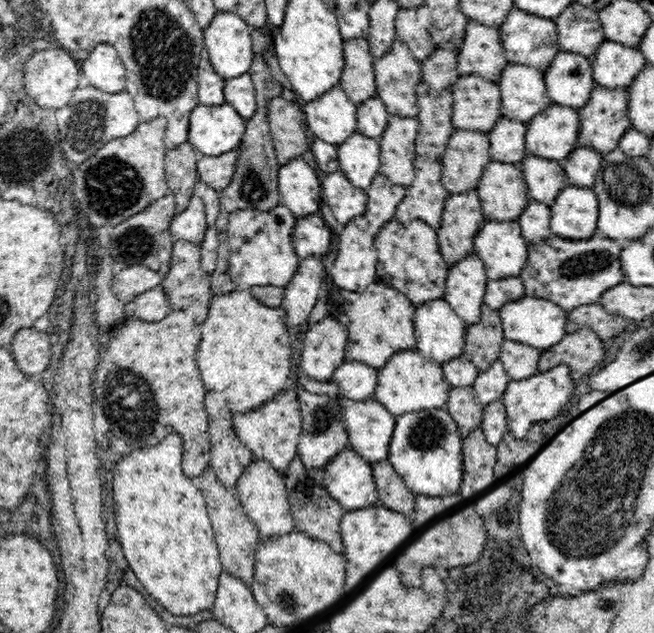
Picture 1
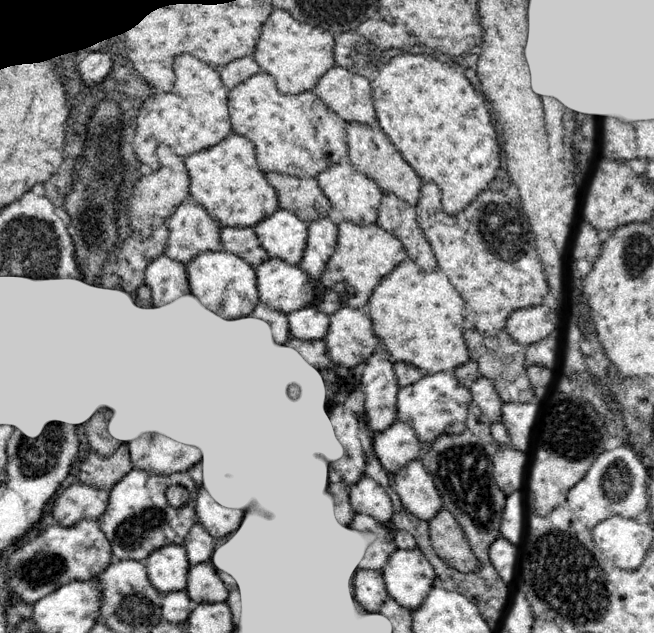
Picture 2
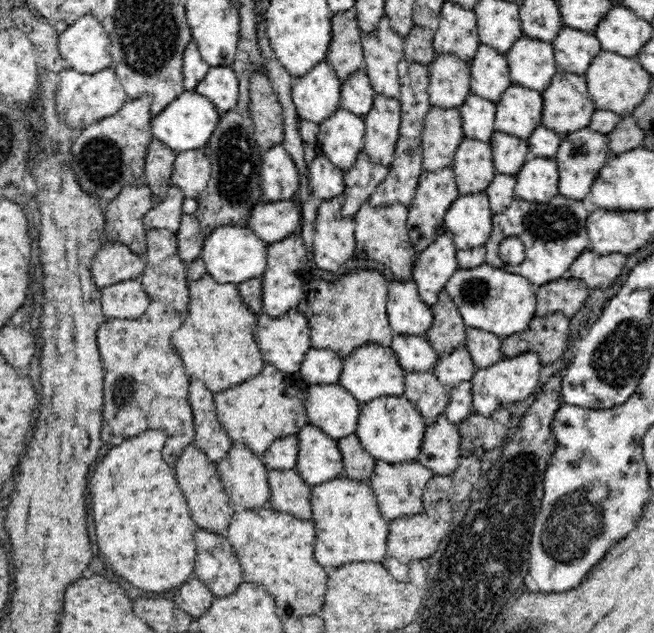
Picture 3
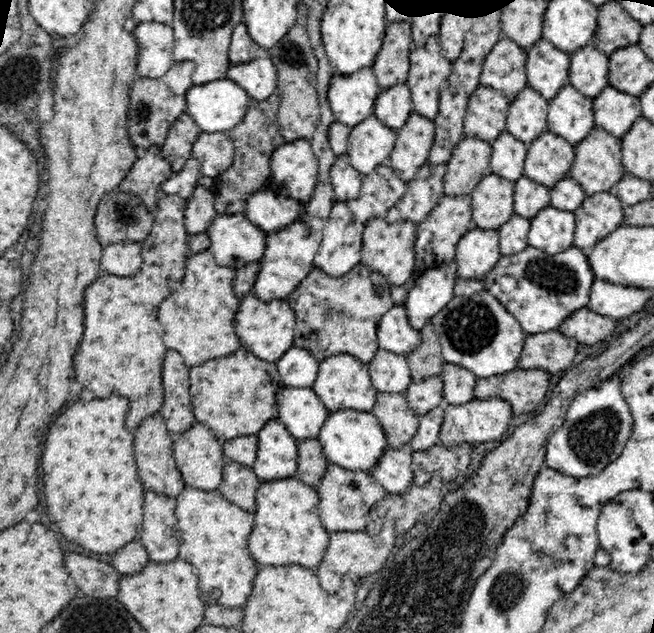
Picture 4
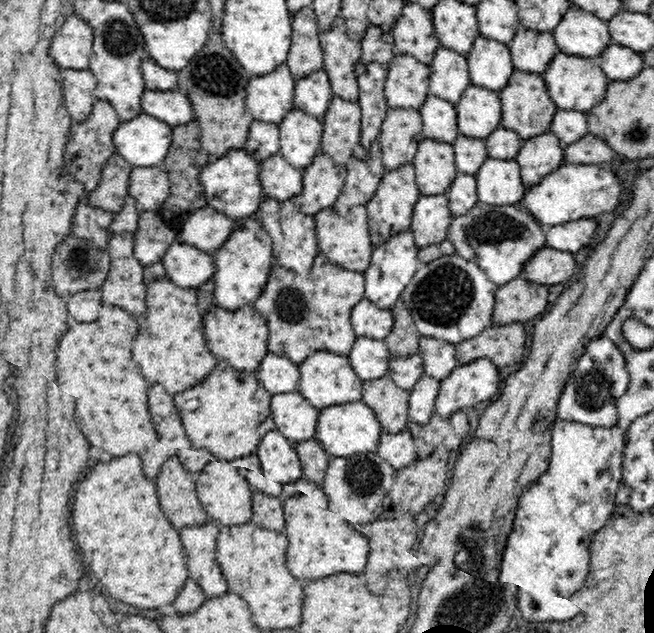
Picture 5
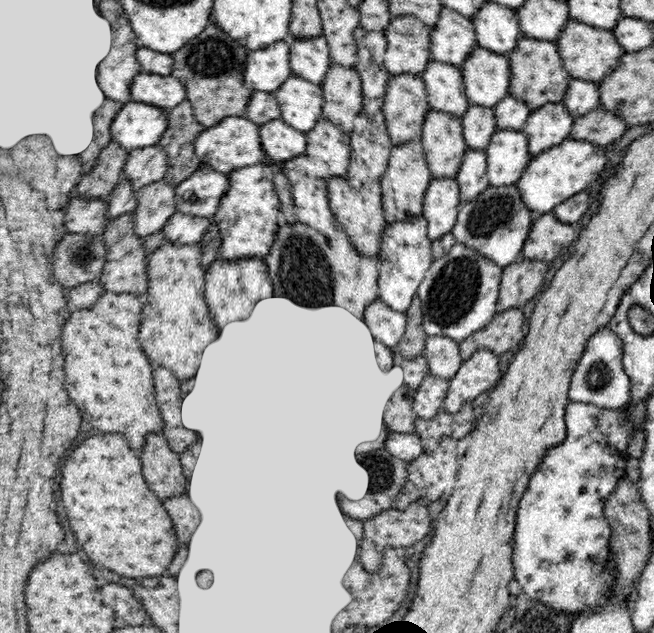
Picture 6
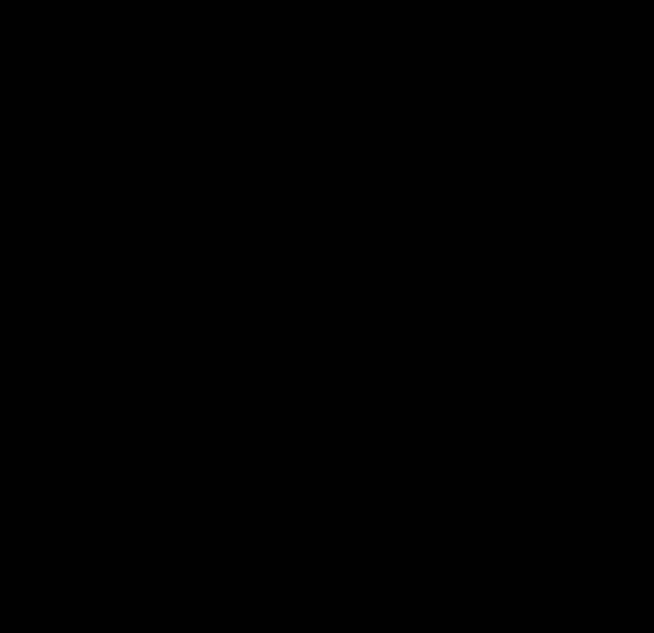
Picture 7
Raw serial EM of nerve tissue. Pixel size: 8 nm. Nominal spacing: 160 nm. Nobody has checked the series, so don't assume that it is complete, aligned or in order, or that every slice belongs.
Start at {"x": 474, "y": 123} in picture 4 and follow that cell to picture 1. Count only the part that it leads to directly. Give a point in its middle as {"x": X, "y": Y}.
{"x": 476, "y": 101}

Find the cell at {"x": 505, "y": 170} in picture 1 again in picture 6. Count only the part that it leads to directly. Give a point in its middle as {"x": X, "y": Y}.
{"x": 444, "y": 143}

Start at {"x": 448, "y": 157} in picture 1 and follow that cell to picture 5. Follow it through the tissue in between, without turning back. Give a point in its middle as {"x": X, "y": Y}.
{"x": 403, "y": 131}

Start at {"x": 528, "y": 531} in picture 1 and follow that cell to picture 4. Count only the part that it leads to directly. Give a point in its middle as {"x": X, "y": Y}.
{"x": 546, "y": 553}

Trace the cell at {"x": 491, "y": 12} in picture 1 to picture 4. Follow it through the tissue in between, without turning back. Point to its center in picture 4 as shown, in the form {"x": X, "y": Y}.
{"x": 523, "y": 21}

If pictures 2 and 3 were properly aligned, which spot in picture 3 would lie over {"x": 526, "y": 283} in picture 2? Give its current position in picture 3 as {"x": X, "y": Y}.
{"x": 125, "y": 342}

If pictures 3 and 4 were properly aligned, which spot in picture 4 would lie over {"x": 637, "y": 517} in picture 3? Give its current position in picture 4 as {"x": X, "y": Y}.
{"x": 582, "y": 589}

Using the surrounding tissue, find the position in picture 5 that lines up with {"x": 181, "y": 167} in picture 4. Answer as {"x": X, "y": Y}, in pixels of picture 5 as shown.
{"x": 132, "y": 207}

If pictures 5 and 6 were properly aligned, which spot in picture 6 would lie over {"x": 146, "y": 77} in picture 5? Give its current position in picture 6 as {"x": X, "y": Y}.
{"x": 150, "y": 63}

